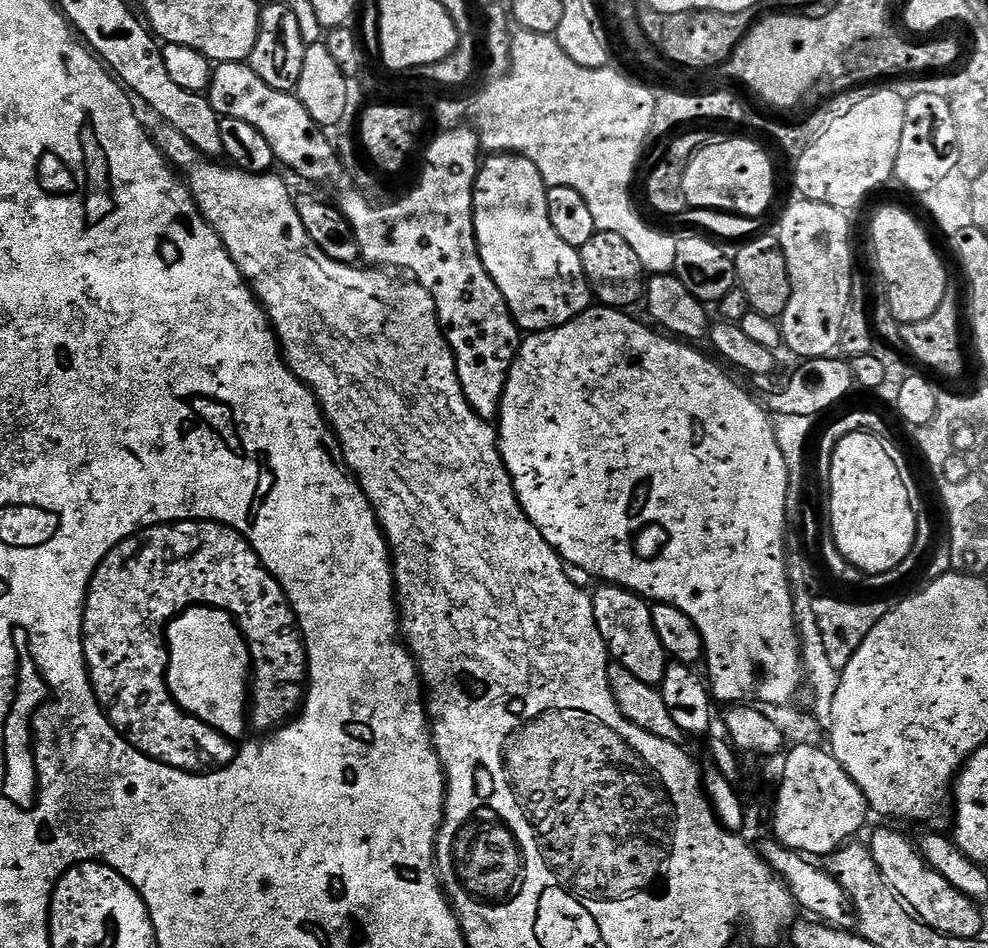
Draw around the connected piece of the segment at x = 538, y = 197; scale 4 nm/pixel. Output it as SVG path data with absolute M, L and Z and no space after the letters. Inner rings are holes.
M514 152L489 155L481 163L480 172L476 175L474 230L480 257L490 278L494 278L498 290L502 290L502 298L506 298L516 325L528 334L562 326L578 318L594 304L579 251L566 246L566 242L558 238L554 226L550 226L548 189L549 185L544 183L538 166L534 166L530 158L517 156Z

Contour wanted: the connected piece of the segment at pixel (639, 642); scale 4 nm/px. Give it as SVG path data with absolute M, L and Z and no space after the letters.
M616 584L600 586L597 592L593 591L591 593L591 597L592 605L594 606L594 622L598 622L598 630L606 642L609 657L624 666L638 680L653 686L661 685L670 657L668 651L662 646L662 638L658 638L658 630L654 626L654 618L652 617L649 601L645 600L637 592L619 588Z

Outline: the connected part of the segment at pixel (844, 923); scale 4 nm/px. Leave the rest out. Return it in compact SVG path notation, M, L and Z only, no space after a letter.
M766 836L756 844L759 855L766 863L771 866L773 872L780 876L787 884L789 892L797 905L816 915L817 919L831 924L833 927L853 929L857 925L857 919L852 911L852 900L842 890L842 886L827 869L814 865L806 856L796 851L790 850L788 847L782 846L775 840L775 837Z

